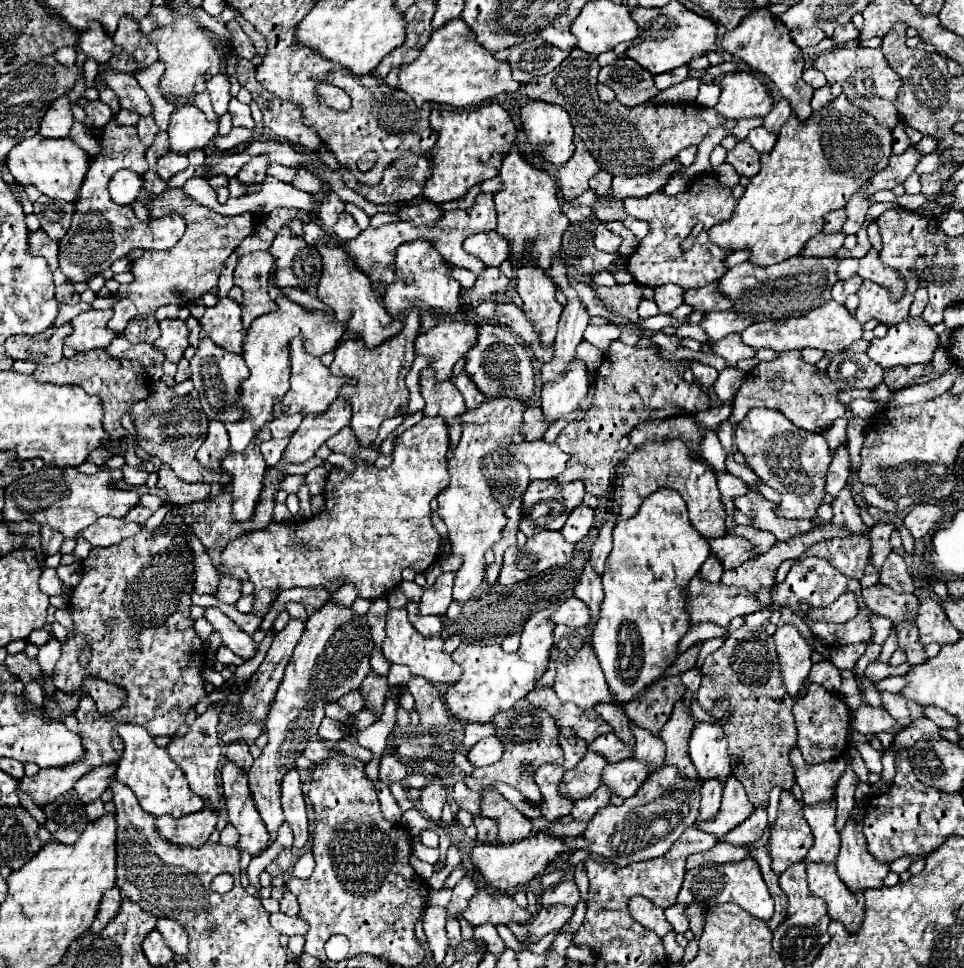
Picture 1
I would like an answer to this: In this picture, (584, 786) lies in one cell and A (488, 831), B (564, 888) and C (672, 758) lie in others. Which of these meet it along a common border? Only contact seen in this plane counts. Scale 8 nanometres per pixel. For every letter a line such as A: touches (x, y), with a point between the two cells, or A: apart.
A: apart
B: apart
C: apart

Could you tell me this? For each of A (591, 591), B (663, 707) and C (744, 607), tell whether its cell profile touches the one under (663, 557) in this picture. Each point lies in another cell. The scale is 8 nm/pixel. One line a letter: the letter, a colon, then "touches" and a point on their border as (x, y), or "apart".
A: touches (600, 604)
B: touches (641, 691)
C: touches (686, 597)

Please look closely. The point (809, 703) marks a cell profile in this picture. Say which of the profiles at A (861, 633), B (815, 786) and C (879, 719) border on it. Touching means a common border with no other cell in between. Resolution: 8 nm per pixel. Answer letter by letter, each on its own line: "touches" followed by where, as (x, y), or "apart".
A: apart
B: touches (836, 757)
C: touches (850, 720)

